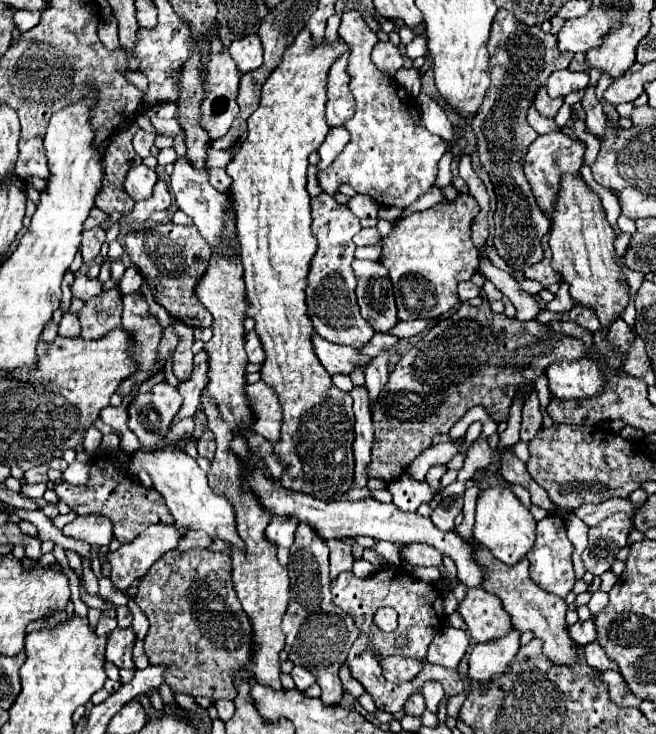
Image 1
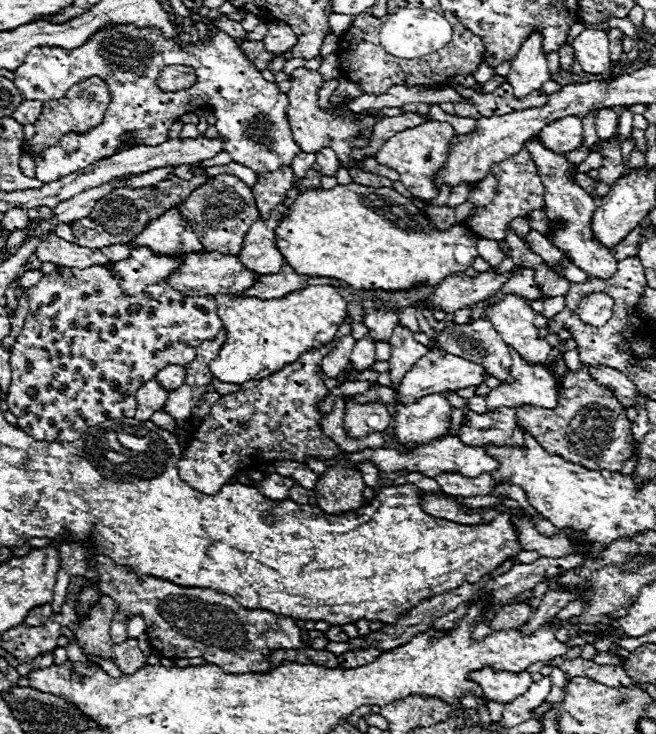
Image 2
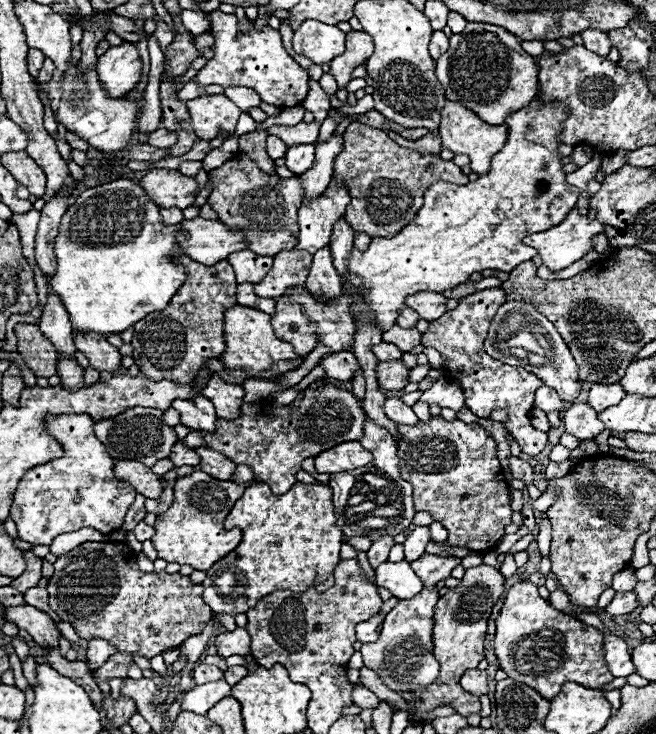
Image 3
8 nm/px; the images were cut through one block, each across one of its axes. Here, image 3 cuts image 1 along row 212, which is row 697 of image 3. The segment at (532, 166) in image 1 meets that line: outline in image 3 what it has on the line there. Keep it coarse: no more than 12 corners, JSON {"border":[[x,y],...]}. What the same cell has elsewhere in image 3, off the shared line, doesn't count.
{"border":[[532,582],[496,618],[500,668],[548,700],[614,680],[602,632]]}

